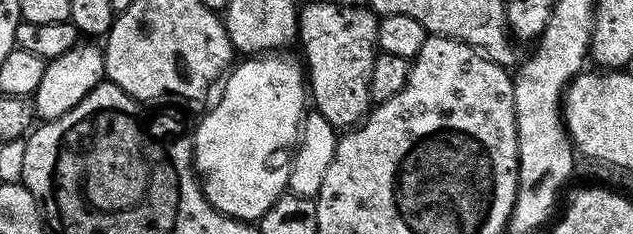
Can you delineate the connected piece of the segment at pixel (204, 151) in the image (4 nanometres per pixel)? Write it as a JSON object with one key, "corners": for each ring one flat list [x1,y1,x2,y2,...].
{"corners":[[253,54,245,60,241,65,238,63,224,77,223,85,225,89,221,92,221,97,217,100,217,105,202,118,197,124,197,129,191,132,193,138,193,167,200,178,209,179,209,188,205,194,213,195,213,204,223,204,226,216,236,216,238,218,248,217,248,212,254,212,254,217,260,218,270,206,281,197,289,186,289,170,295,149,299,144,299,133,301,130,301,122,307,115,307,76,303,71,302,65,297,64,291,57,285,56,289,54]]}

